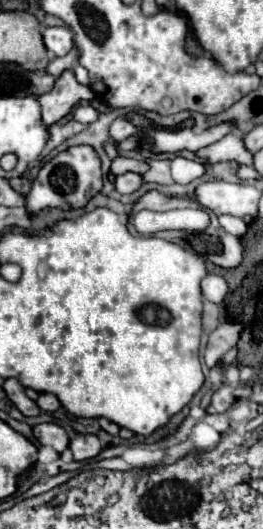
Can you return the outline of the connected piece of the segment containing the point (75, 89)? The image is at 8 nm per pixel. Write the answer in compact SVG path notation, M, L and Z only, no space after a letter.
M67 70L63 72L53 90L47 94L39 96L39 104L41 104L41 114L43 114L43 124L51 126L55 122L59 122L63 116L67 116L73 106L77 102L91 102L95 98L93 90L89 86L81 86L73 72Z

